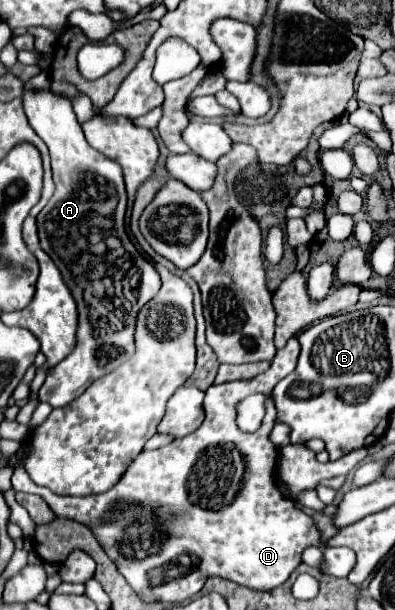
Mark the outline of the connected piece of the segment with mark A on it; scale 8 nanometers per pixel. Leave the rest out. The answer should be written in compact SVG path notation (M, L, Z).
M24 88L22 104L30 126L50 150L56 184L52 198L38 214L40 246L62 272L80 314L76 348L48 372L38 392L40 402L64 408L90 382L112 372L132 356L136 314L160 290L160 276L126 236L124 216L128 200L120 164L86 142L70 100L52 90Z

